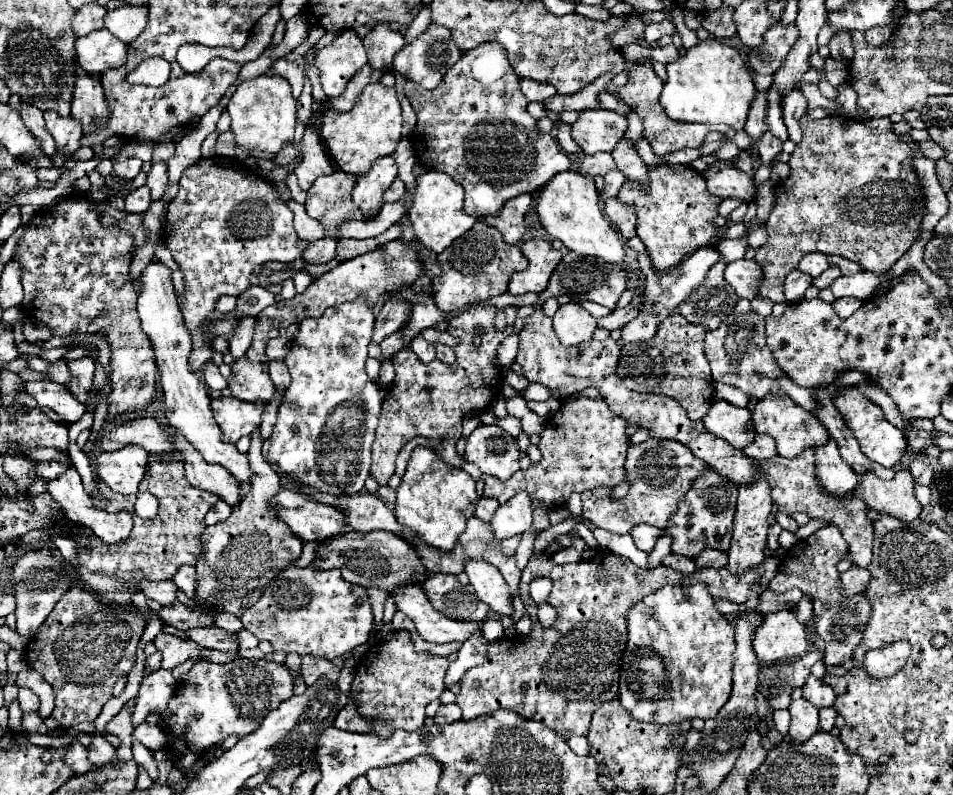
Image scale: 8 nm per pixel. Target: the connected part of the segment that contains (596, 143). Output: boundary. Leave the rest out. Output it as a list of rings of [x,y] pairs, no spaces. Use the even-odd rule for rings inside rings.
[[[582,110],[578,120],[572,124],[572,140],[584,154],[612,152],[626,128],[626,118],[612,110]]]

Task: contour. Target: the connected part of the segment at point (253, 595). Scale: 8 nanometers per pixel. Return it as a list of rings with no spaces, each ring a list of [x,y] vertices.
[[[254,430],[250,434],[250,450],[248,460],[250,468],[254,472],[252,478],[252,490],[248,496],[242,498],[242,510],[232,510],[232,514],[214,524],[206,526],[206,530],[200,536],[202,552],[196,562],[196,590],[194,590],[194,602],[198,608],[194,608],[198,614],[212,610],[226,610],[238,616],[244,608],[252,606],[260,596],[270,578],[274,578],[280,570],[284,570],[288,564],[300,558],[302,554],[302,540],[294,534],[290,534],[288,526],[274,518],[274,512],[270,510],[270,498],[280,490],[280,476],[274,472],[274,468],[264,460],[262,456],[262,436],[260,430]]]

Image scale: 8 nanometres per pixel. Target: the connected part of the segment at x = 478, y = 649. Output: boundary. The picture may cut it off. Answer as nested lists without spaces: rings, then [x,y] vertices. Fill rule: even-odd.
[[[482,626],[476,634],[474,640],[466,640],[466,644],[462,644],[460,652],[458,652],[458,658],[450,664],[448,668],[448,674],[446,674],[446,688],[454,686],[466,670],[470,670],[472,666],[478,666],[482,660],[486,660],[486,646],[490,642],[484,638],[482,634]]]

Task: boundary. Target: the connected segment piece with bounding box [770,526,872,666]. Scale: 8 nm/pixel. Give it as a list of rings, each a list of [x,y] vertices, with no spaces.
[[[826,526],[806,540],[800,540],[796,546],[788,548],[780,560],[778,572],[770,582],[772,590],[782,592],[782,588],[800,588],[804,594],[812,596],[814,602],[814,628],[822,636],[824,648],[824,662],[826,666],[840,666],[846,660],[852,660],[854,648],[862,640],[862,630],[872,614],[870,604],[866,602],[864,594],[856,596],[842,596],[838,590],[838,570],[836,564],[842,556],[848,554],[848,542],[842,538],[838,526]]]

